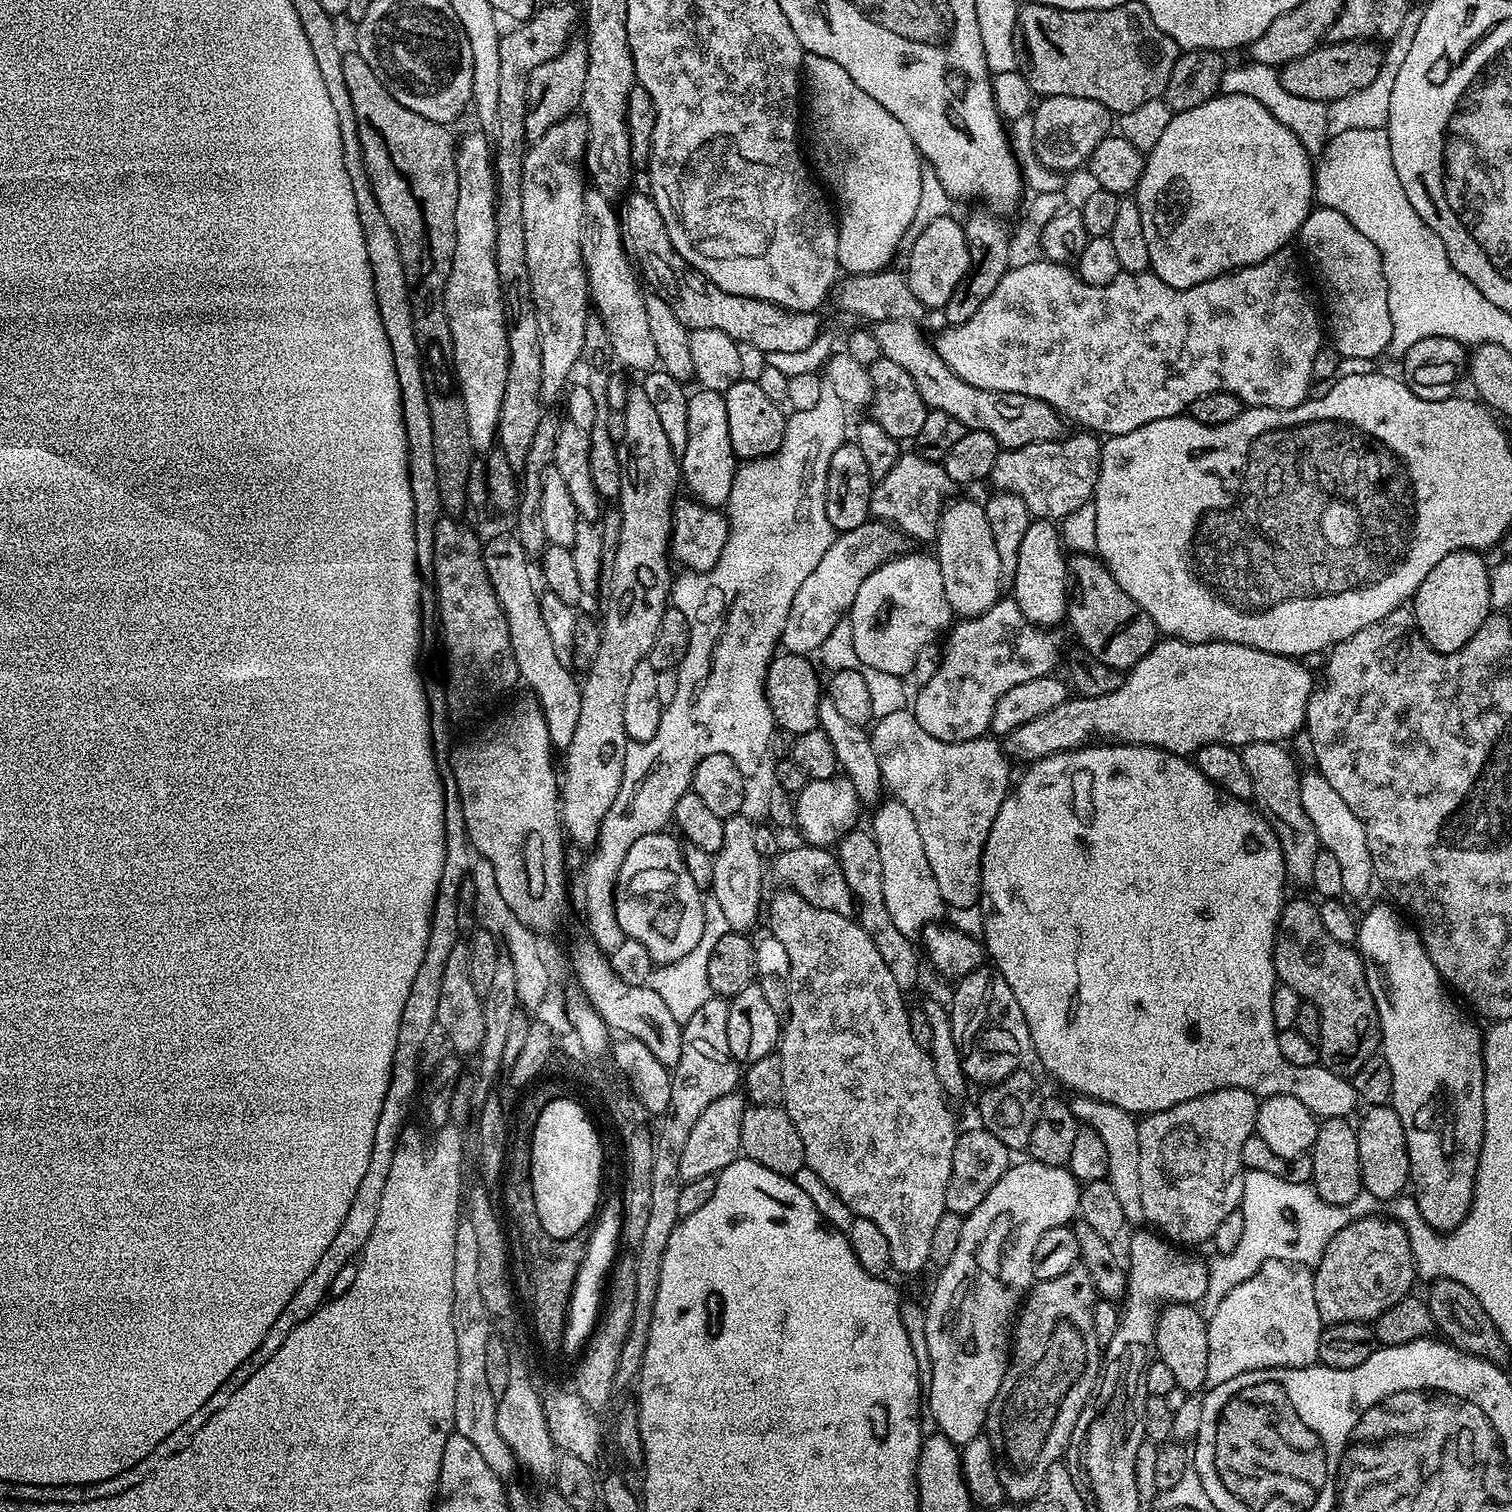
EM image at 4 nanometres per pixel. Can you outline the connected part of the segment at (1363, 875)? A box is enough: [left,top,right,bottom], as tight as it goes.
[1300,771,1374,900]

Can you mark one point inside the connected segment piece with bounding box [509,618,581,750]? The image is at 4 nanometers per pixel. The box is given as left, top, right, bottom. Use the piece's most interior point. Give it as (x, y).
(532, 650)

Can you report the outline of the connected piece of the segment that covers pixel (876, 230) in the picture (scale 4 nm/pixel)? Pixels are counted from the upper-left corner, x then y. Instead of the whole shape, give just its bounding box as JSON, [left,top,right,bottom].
[802,53,922,274]

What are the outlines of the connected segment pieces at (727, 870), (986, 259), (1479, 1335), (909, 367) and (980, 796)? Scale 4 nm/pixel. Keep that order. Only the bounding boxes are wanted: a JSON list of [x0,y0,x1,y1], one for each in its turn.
[[710,815,766,934],[942,210,1010,326],[1426,1280,1510,1365],[870,318,1065,450],[870,710,1014,909]]

